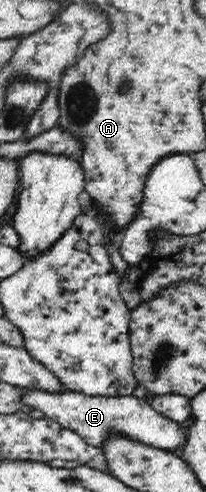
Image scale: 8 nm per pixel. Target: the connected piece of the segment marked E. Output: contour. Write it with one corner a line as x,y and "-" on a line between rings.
27,389
22,402
27,410
43,411
45,417
57,422
63,429
75,432
92,447
100,447
109,435
115,435
115,433
126,435
151,447
179,452
185,440
186,429
182,429
179,422
159,414
151,407
151,404
133,395
105,397
88,396
79,392
51,394
41,390

